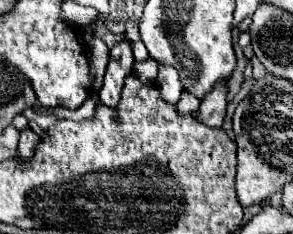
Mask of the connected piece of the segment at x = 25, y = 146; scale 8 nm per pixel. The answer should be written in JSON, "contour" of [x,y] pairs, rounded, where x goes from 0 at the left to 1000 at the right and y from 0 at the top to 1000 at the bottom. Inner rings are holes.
{"contour":[[[85,547],[72,564],[72,598],[65,598],[65,650],[58,650],[58,675],[78,675],[92,684],[92,667],[106,667],[119,615],[133,607],[133,581],[106,556],[106,547]]]}

